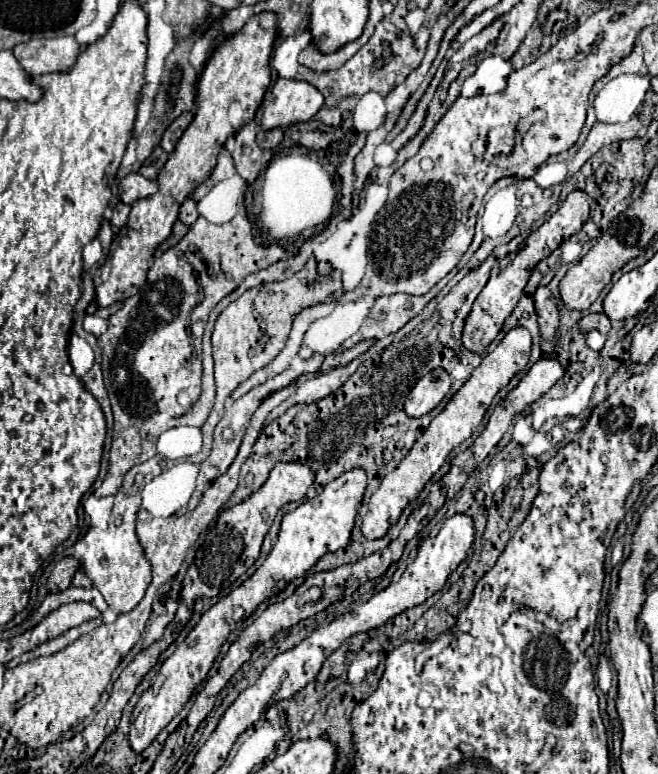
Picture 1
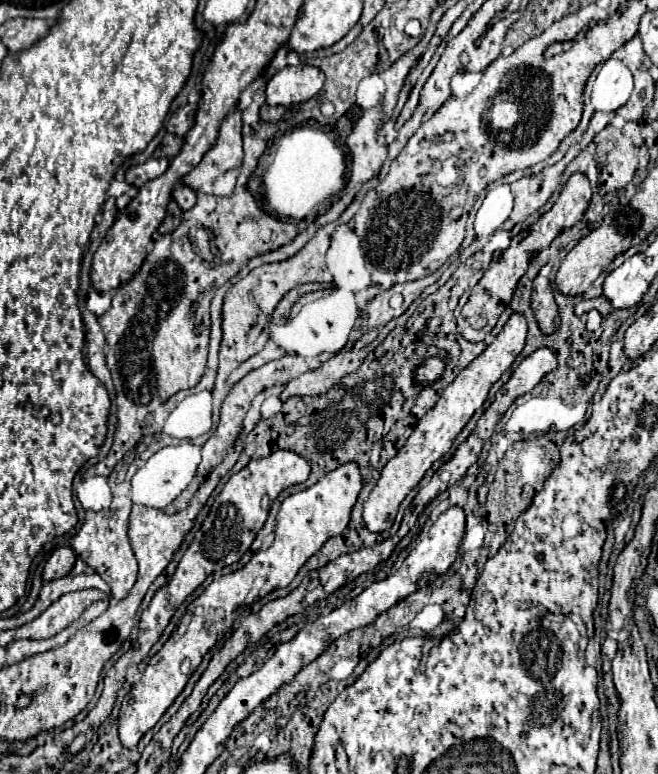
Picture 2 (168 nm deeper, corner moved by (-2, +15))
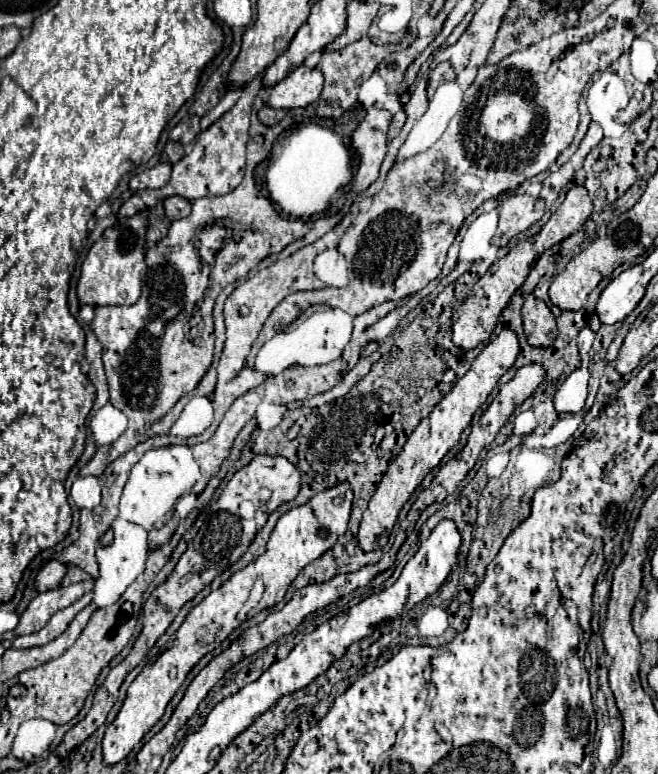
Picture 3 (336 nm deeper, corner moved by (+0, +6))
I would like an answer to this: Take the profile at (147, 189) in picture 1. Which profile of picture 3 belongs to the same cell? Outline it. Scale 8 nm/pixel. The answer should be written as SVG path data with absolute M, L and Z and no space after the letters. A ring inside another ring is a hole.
M157 164L155 168L143 172L143 174L137 174L131 178L129 182L129 188L131 190L151 190L151 188L161 188L169 182L169 176L171 176L171 164Z

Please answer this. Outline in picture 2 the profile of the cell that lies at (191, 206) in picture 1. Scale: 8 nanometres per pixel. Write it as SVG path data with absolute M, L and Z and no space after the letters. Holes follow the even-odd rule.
M179 183L175 189L173 189L173 199L177 201L177 205L181 207L181 211L187 211L195 205L195 191L183 183Z

